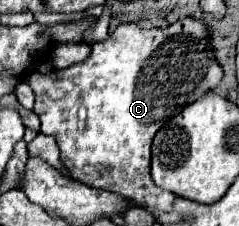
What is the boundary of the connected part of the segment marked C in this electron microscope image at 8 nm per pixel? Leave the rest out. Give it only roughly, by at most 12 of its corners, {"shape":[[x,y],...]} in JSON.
{"shape":[[204,22],[122,24],[32,72],[68,176],[172,208],[162,124],[218,86]]}

